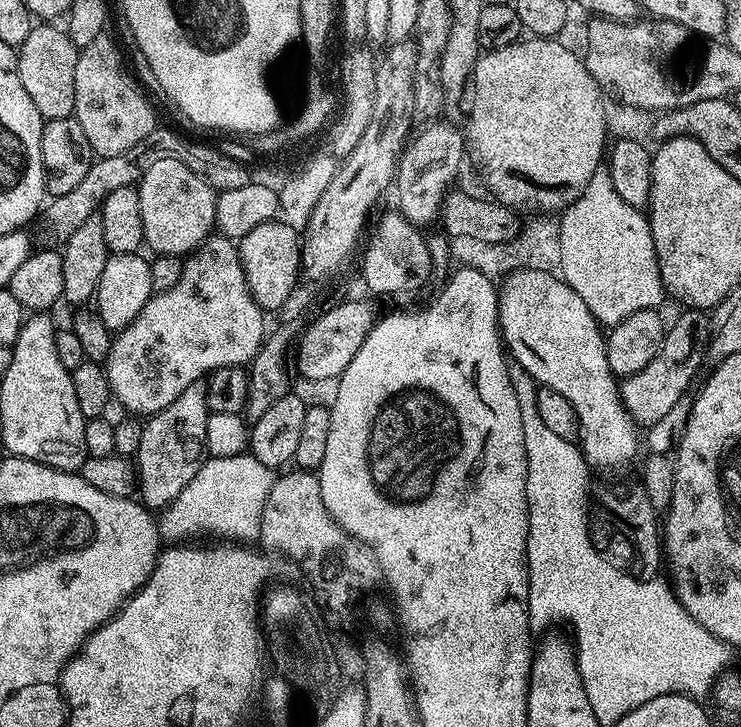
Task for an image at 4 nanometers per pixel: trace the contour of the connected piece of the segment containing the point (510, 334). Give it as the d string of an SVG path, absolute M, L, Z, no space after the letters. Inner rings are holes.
M517 268L503 277L498 288L500 302L499 331L507 351L512 351L511 359L520 364L541 388L558 390L562 398L574 406L580 419L580 438L584 459L589 465L604 468L610 464L618 464L636 452L637 425L628 417L628 412L621 406L617 377L612 375L606 362L605 333L601 325L590 314L586 302L574 294L574 290L559 275L543 272L537 268Z

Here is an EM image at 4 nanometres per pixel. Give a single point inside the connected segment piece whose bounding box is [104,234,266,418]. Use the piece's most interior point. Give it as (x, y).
(208, 320)

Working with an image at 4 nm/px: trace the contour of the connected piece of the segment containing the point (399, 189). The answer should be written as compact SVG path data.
M444 123L421 127L421 132L417 131L409 139L396 165L394 193L400 203L397 204L398 211L408 219L409 224L425 226L441 219L444 199L455 185L452 183L460 172L460 163L466 160L465 133Z

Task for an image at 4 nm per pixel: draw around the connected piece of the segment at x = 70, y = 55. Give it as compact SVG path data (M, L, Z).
M40 22L32 27L26 40L20 44L16 58L16 73L30 94L38 114L44 121L66 118L75 113L74 106L74 66L80 53L75 42L69 38L63 27L55 28L52 22Z

